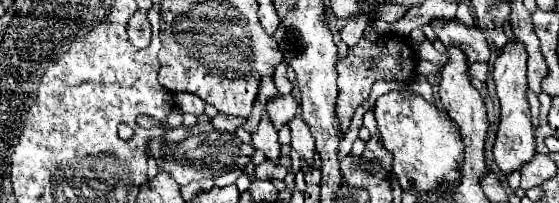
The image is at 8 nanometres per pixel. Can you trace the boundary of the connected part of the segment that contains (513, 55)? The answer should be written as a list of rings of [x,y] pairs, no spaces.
[[[518,40],[508,42],[506,48],[502,48],[502,54],[496,58],[494,70],[492,70],[496,94],[500,100],[500,126],[498,126],[498,134],[496,134],[492,152],[494,152],[494,160],[498,168],[506,176],[520,170],[536,154],[536,138],[534,138],[534,128],[530,120],[530,106],[526,100],[526,88],[528,88],[526,58],[528,58],[526,50]]]

